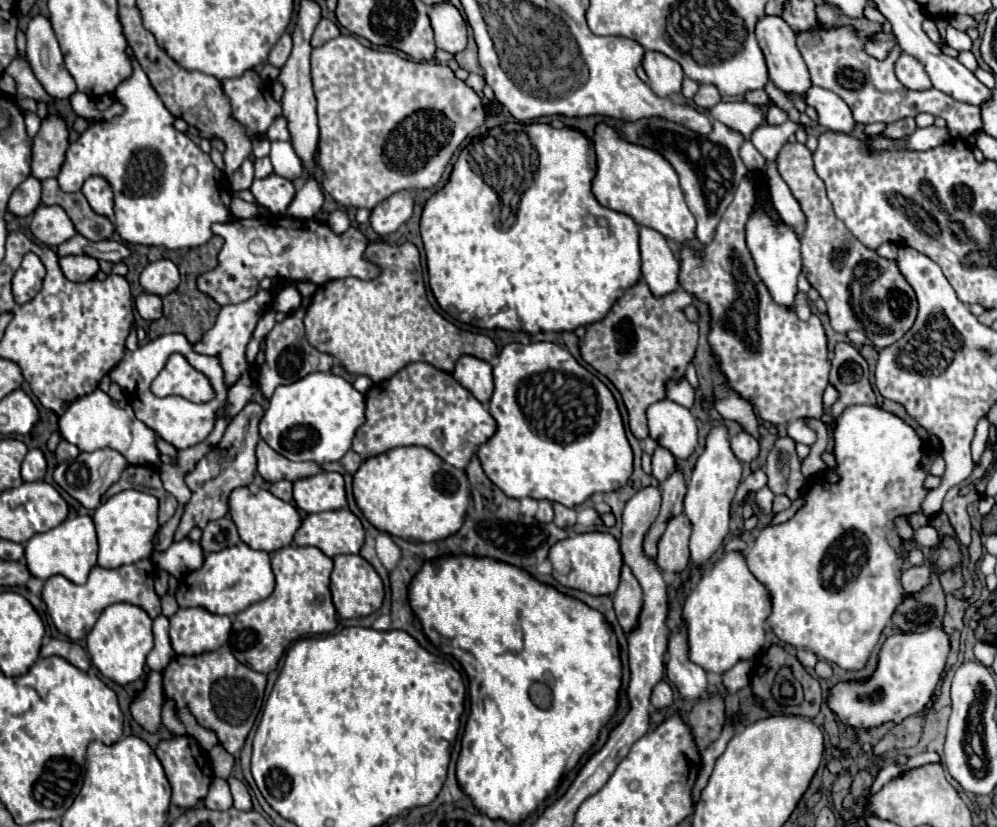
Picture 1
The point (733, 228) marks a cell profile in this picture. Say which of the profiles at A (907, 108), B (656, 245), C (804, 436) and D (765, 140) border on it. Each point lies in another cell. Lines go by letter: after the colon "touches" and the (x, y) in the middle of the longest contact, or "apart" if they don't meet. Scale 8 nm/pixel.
A: apart
B: touches (679, 272)
C: touches (794, 419)
D: apart

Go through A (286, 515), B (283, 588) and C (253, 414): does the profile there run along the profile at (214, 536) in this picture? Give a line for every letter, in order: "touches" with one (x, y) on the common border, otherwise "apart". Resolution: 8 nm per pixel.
A: touches (236, 526)
B: apart
C: touches (214, 519)

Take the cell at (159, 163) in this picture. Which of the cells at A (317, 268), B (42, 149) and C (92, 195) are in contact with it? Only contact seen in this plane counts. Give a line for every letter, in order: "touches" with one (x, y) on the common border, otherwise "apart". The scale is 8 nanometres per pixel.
A: touches (217, 222)
B: touches (63, 160)
C: touches (111, 189)

